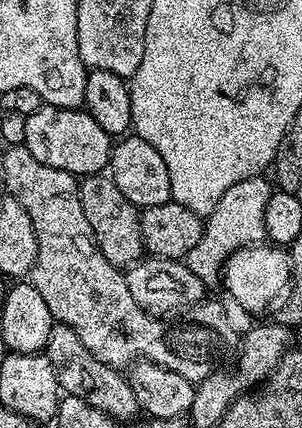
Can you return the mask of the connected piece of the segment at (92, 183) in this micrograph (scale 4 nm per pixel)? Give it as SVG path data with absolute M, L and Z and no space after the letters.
M93 173L80 181L80 198L82 211L86 211L86 219L94 231L96 245L106 255L110 264L117 267L135 265L145 256L142 227L140 226L141 210L137 209L122 191L112 182L111 176L104 173Z

